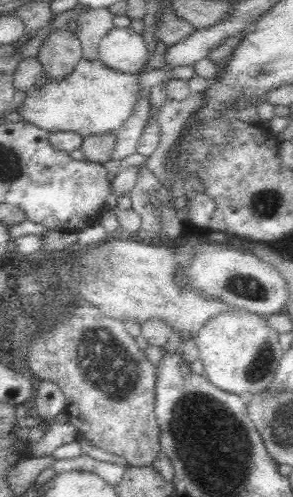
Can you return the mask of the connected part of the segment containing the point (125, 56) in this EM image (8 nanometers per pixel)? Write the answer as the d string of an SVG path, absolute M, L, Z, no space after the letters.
M112 28L100 40L99 60L122 73L136 73L147 63L148 49L142 35L129 28Z

